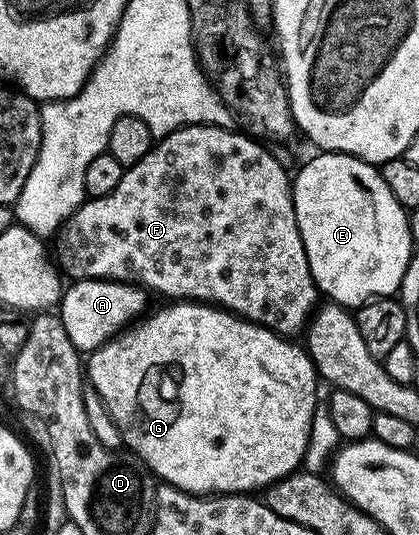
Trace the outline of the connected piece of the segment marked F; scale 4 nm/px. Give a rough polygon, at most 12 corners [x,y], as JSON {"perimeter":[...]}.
{"perimeter":[[245,131],[161,137],[64,221],[124,280],[297,337],[291,177]]}

